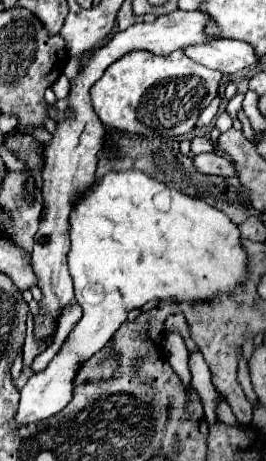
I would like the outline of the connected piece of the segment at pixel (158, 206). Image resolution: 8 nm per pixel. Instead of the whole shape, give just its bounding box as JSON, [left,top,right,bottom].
[16,171,250,425]

